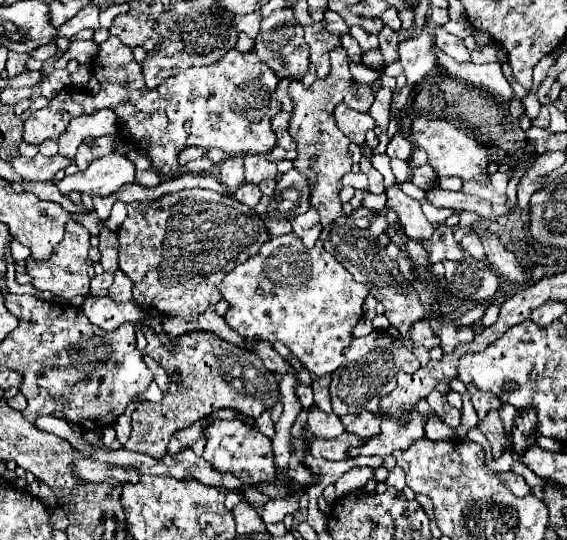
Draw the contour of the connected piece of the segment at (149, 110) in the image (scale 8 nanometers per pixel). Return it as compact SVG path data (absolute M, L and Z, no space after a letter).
M110 36L106 43L99 45L94 62L96 64L91 65L92 74L100 81L100 91L96 95L86 95L82 89L76 89L76 87L62 89L44 109L32 113L30 119L24 123L24 141L34 145L40 145L46 139L58 141L58 137L66 131L72 117L86 115L107 107L118 113L118 117L122 119L120 133L126 135L126 141L132 143L136 149L144 149L148 157L152 159L154 169L160 175L170 175L180 169L178 147L182 145L194 145L204 149L216 147L216 149L222 149L224 153L236 153L236 155L268 153L276 147L276 133L270 127L270 119L280 111L280 103L272 97L272 93L276 91L280 83L280 77L266 63L262 63L254 53L240 53L232 49L216 65L190 67L186 71L180 71L174 77L174 89L148 89L144 83L142 69L138 67L132 50L116 36Z

